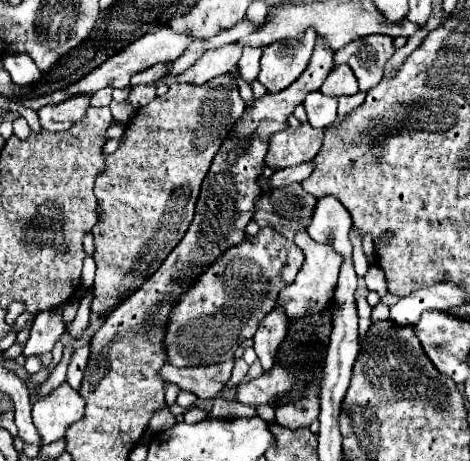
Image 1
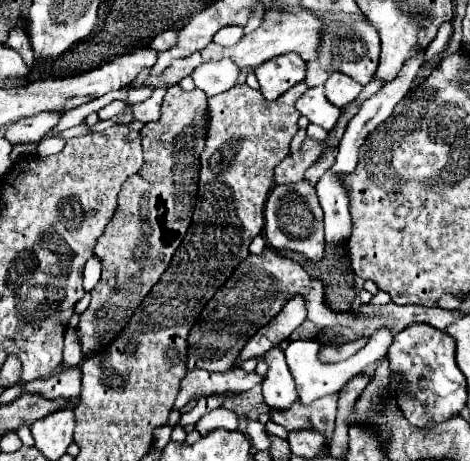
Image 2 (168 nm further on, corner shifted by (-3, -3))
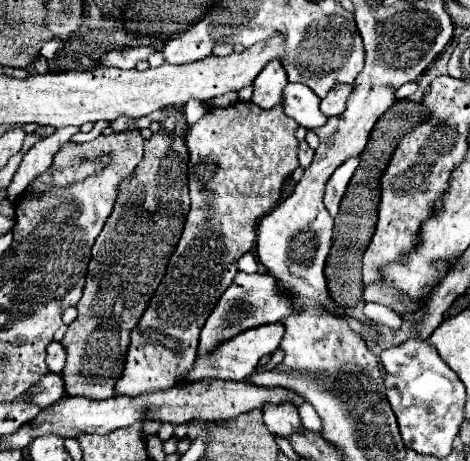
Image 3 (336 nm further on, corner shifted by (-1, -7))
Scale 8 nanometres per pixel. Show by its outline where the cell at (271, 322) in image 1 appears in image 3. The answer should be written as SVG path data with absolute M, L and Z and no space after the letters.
M290 402L264 404L264 424L276 436L290 436L290 432L302 428L298 408Z

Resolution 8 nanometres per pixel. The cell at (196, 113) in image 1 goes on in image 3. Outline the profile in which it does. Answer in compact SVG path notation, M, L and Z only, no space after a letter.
M182 104L168 106L166 110L174 112L178 118L174 130L166 130L162 126L156 134L144 140L144 158L138 164L138 168L118 186L118 198L114 210L106 220L102 232L98 234L98 240L92 246L92 260L88 266L84 296L76 306L78 318L68 326L68 332L62 338L62 344L68 352L62 378L64 378L66 394L70 396L84 396L92 400L106 400L114 396L114 384L122 374L122 360L126 358L126 348L130 344L130 332L138 324L142 312L146 310L146 304L150 302L154 290L158 288L166 272L166 264L180 240L184 220L190 210L190 198L188 198L190 152L184 138L186 114Z

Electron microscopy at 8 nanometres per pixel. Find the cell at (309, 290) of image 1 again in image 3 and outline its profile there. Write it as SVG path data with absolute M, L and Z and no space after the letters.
M274 322L274 324L250 328L250 330L242 332L238 338L232 338L232 340L224 342L220 348L216 348L210 354L210 358L204 356L202 360L196 360L194 368L190 370L188 380L190 382L198 382L198 380L244 380L248 374L252 374L256 370L258 360L262 356L272 354L280 346L282 336L284 336L282 322Z

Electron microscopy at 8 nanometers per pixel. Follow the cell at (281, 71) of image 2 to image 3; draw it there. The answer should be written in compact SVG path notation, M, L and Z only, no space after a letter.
M274 60L270 64L266 64L266 68L258 74L258 80L254 80L254 94L252 94L252 102L258 104L264 110L270 110L278 104L284 102L284 88L288 84L288 76L286 70L282 66L280 60Z

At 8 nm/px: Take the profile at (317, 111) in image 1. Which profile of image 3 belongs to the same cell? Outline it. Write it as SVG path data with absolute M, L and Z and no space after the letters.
M288 84L284 92L284 112L308 130L322 128L326 116L320 112L320 98L306 84Z

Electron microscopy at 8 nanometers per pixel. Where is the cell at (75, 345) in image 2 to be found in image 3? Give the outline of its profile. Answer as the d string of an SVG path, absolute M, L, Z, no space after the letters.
M50 372L48 376L42 376L42 380L30 388L30 390L40 390L40 392L34 392L34 394L28 394L26 398L30 398L32 402L36 402L38 406L46 408L54 402L58 402L62 396L64 396L64 384L62 384L62 376L60 374L54 374Z

